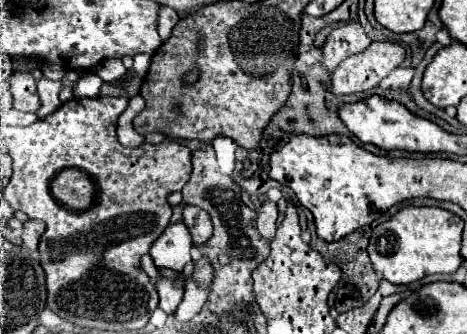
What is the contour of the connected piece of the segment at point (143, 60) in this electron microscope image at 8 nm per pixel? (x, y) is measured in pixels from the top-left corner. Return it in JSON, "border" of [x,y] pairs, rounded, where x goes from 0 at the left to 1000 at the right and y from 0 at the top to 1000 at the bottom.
{"border":[[[317,162],[291,168],[291,174],[287,174],[287,204],[283,204],[287,228],[296,228],[296,234],[304,240],[304,234],[313,228],[313,216],[317,216],[317,192],[321,192],[321,168],[317,168]]]}

